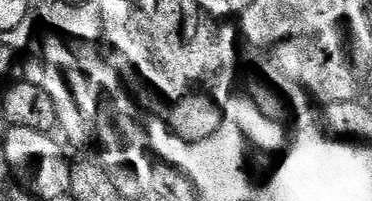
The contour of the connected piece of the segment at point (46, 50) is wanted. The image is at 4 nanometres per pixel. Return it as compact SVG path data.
M51 34L40 44L40 77L38 83L42 90L54 102L56 128L64 135L63 143L69 149L93 147L96 140L96 127L100 117L101 97L97 88L83 73L82 64L77 56L77 49L64 36Z

